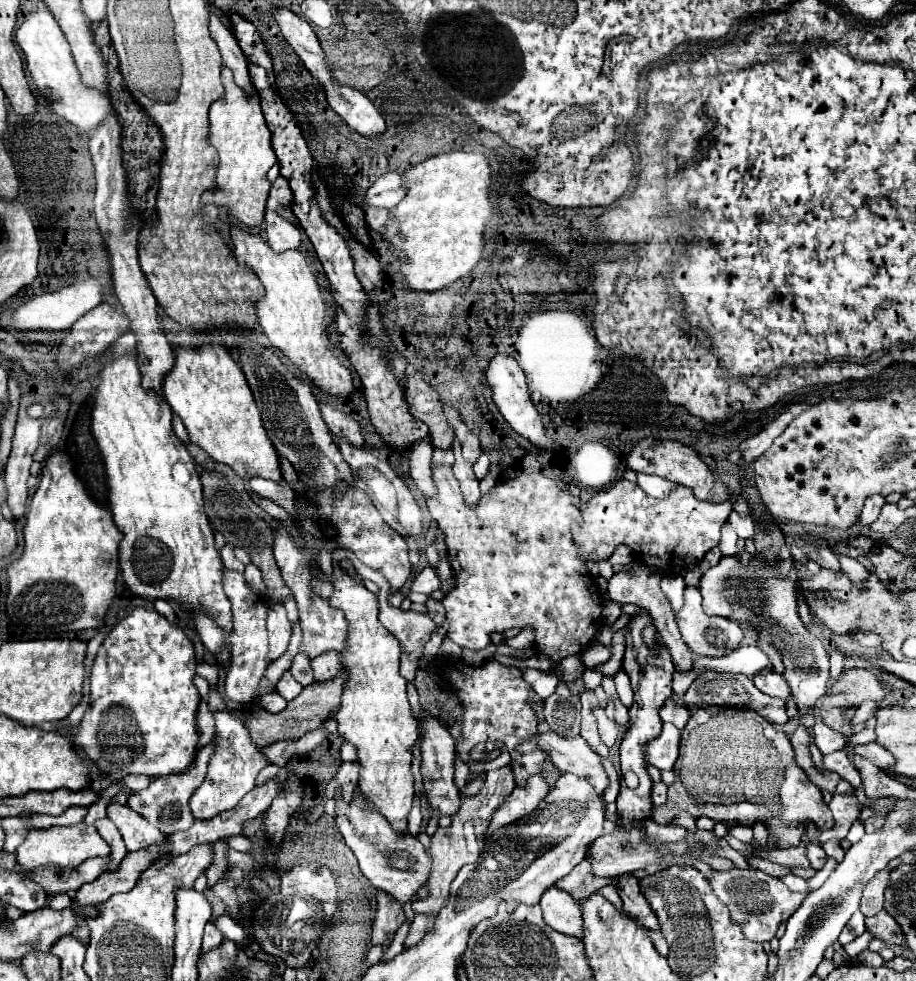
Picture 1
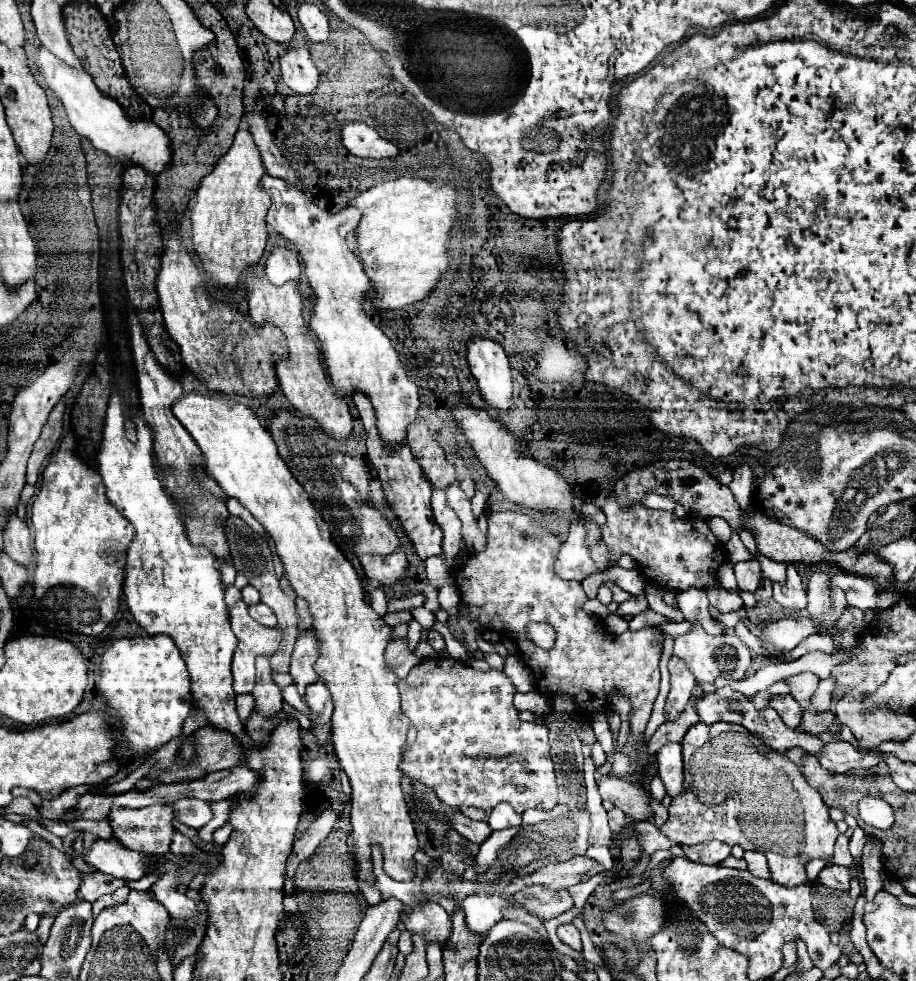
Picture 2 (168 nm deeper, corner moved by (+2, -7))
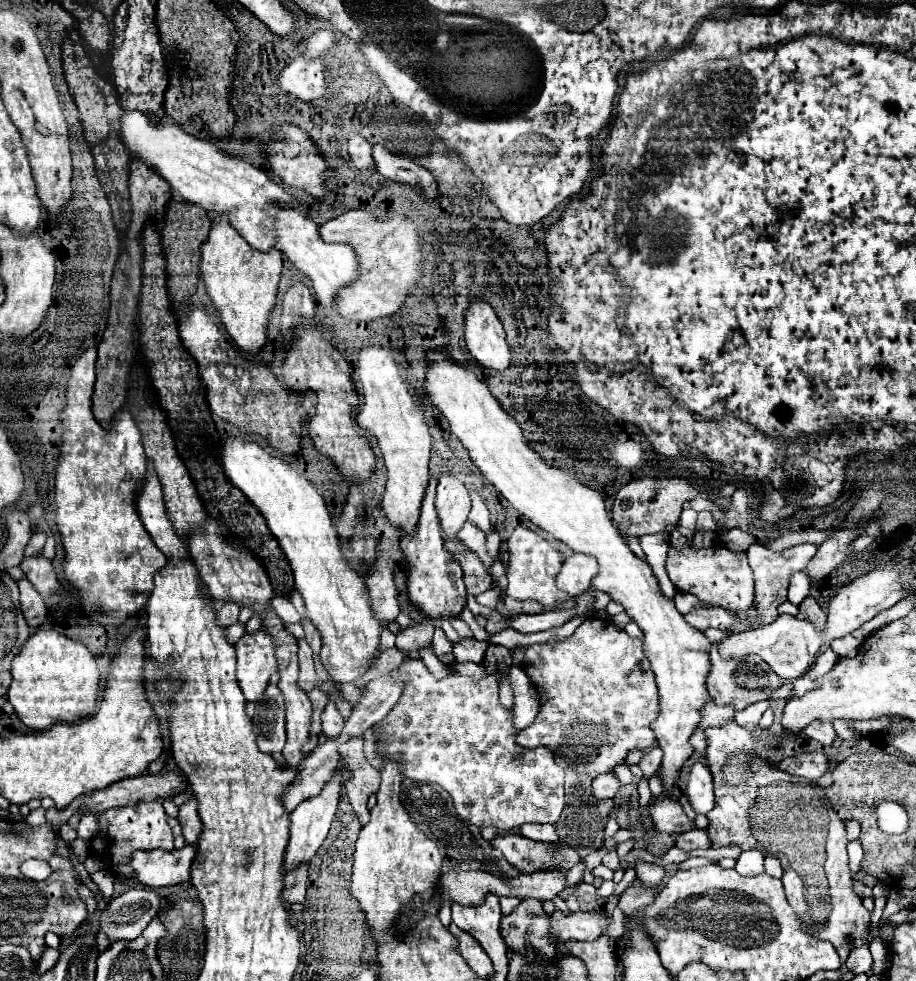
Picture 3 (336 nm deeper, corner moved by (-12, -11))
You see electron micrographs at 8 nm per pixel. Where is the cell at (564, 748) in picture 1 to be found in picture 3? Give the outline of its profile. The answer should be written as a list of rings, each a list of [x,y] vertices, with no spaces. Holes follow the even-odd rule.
[[[656,798],[650,804],[650,812],[652,812],[654,828],[658,832],[680,834],[694,828],[694,820],[690,820],[682,810],[682,806],[672,798]]]

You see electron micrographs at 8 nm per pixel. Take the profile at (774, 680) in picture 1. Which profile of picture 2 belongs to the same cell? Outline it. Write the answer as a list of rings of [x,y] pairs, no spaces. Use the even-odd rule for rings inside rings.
[[[776,694],[776,696],[770,696],[770,706],[780,714],[780,718],[784,720],[786,726],[790,728],[796,728],[800,724],[800,718],[802,718],[802,708],[800,704],[790,696],[790,694]]]

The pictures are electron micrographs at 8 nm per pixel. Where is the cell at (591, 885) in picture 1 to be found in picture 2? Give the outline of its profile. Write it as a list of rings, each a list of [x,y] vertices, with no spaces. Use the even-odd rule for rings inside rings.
[[[542,888],[532,896],[528,896],[526,900],[522,900],[522,906],[540,916],[542,920],[550,920],[572,908],[572,896],[568,890]]]

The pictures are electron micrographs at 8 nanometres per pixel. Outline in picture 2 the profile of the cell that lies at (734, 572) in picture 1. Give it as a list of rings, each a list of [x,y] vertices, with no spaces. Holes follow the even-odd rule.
[[[804,710],[802,712],[802,722],[800,728],[808,734],[822,734],[822,732],[832,732],[838,734],[838,726],[834,726],[834,712],[832,710]]]

